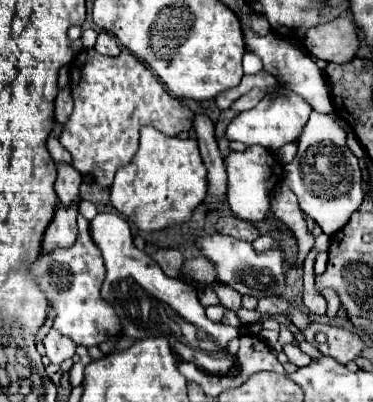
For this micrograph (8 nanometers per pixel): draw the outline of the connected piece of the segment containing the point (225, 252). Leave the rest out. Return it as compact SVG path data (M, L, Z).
M213 233L213 235L207 235L207 237L199 237L195 241L195 245L201 249L203 257L209 259L211 265L215 267L217 283L229 285L239 295L253 295L257 299L269 297L269 295L283 295L285 277L283 277L283 269L281 269L283 257L281 257L279 247L271 249L271 251L257 253L251 243L239 241L239 239L223 235L223 233Z

